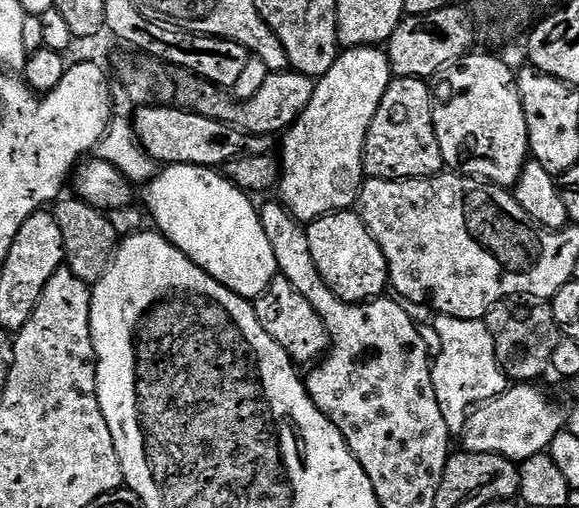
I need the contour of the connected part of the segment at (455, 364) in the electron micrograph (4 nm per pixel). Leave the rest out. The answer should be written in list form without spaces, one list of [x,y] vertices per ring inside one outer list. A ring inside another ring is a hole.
[[[439,314],[434,320],[440,353],[435,356],[433,390],[439,404],[440,415],[452,435],[460,435],[466,427],[470,412],[509,388],[509,380],[496,359],[495,340],[485,320],[464,320]]]

